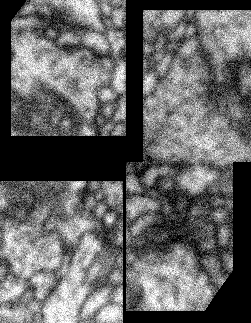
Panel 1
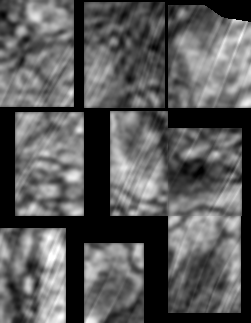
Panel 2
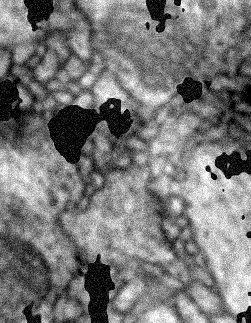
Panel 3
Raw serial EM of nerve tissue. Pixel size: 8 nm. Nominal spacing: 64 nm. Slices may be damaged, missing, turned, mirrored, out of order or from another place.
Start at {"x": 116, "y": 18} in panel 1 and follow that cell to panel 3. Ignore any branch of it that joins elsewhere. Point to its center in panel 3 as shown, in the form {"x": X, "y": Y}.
{"x": 46, "y": 68}

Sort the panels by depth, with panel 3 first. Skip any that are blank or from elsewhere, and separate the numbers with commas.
3, 2, 1

